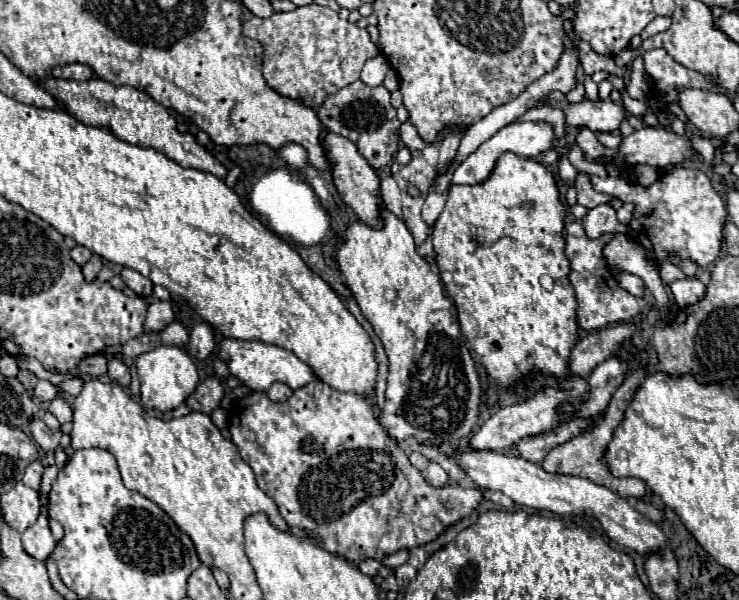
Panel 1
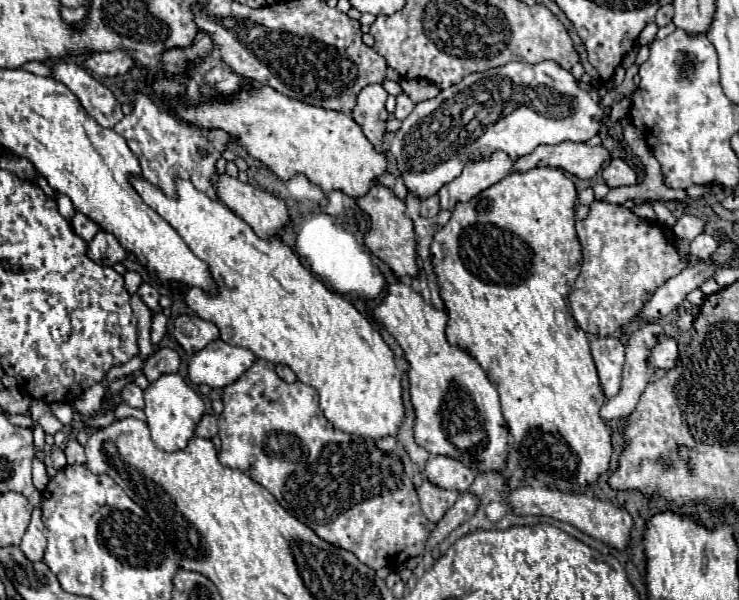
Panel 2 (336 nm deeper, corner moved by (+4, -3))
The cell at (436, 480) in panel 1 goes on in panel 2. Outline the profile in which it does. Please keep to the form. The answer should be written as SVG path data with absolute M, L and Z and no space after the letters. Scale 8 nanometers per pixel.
M427 478L423 480L423 484L419 486L417 490L419 494L419 502L421 502L421 508L425 512L425 516L431 520L431 522L439 522L443 518L443 514L455 504L455 500L459 498L459 492L457 490L445 490L445 488L439 488L435 486L433 482L429 482Z

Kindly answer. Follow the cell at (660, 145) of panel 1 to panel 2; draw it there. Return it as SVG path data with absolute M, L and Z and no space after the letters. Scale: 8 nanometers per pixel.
M565 140L555 146L535 148L533 154L519 158L513 168L525 172L529 168L549 166L549 168L561 168L577 178L593 178L603 166L603 162L609 158L611 154L605 146L587 146L581 142Z

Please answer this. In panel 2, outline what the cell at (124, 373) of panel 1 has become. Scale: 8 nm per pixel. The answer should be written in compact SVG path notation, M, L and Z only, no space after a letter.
M131 382L121 390L121 400L133 408L143 408L143 390Z

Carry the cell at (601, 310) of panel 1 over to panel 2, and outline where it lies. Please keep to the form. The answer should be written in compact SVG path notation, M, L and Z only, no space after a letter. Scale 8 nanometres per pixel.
M591 204L589 216L577 220L575 228L583 262L571 288L569 304L575 322L587 334L611 336L617 328L641 314L643 304L665 280L677 276L685 268L671 236L665 236L659 224L639 220L625 206Z

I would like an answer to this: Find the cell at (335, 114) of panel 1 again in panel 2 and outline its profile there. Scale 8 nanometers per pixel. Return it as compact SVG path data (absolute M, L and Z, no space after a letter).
M381 84L365 86L359 96L357 104L351 112L353 120L361 126L367 140L373 144L375 150L381 150L383 136L385 136L385 122L379 118L379 112L385 108L387 92L381 88Z

